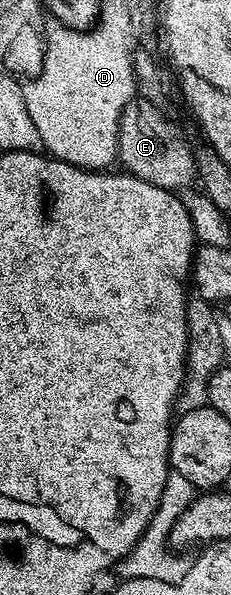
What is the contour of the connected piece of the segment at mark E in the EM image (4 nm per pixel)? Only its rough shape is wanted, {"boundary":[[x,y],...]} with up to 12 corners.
{"boundary":[[135,98],[117,123],[130,176],[188,189],[194,149],[154,101]]}

